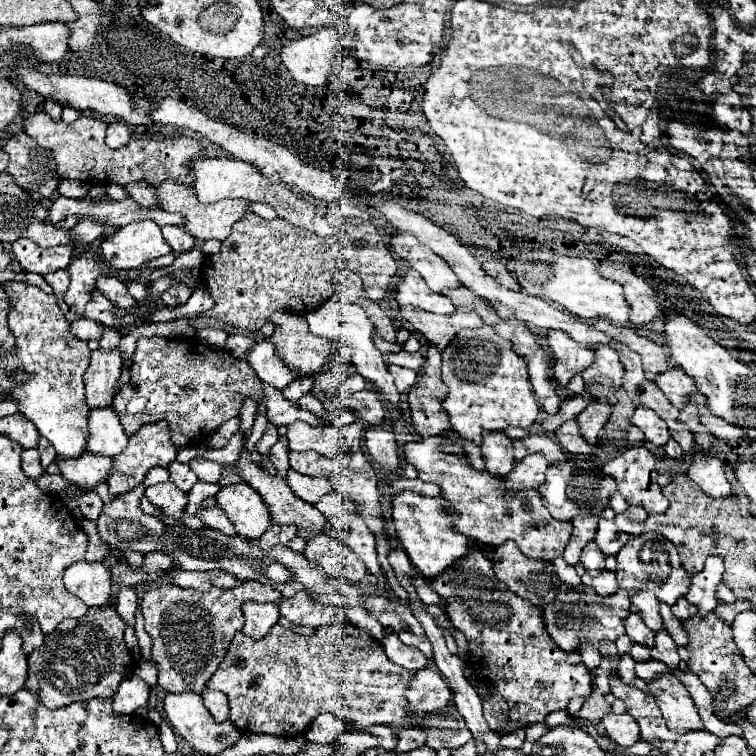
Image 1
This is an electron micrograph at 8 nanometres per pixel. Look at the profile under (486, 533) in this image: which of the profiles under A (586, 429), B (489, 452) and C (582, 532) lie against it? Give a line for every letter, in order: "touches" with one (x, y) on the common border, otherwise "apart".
A: apart
B: touches (492, 474)
C: touches (569, 538)

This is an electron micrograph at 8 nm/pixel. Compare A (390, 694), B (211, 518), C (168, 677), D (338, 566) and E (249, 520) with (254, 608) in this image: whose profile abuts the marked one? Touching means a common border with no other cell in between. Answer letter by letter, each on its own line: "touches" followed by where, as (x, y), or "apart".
A: touches (258, 638)
B: apart
C: touches (256, 601)
D: apart
E: apart

